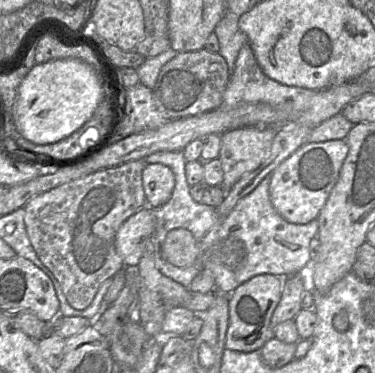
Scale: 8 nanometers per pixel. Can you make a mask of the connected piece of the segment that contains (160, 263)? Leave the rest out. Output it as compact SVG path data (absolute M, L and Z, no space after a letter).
M183 151L155 152L147 156L144 162L164 164L175 176L171 198L155 210L156 228L152 236L155 266L164 276L189 288L202 270L210 270L215 289L227 296L244 282L261 274L281 278L291 275L307 277L311 266L309 245L317 237L318 217L307 224L287 222L271 203L271 175L242 198L228 216L221 217L216 208L192 199Z

